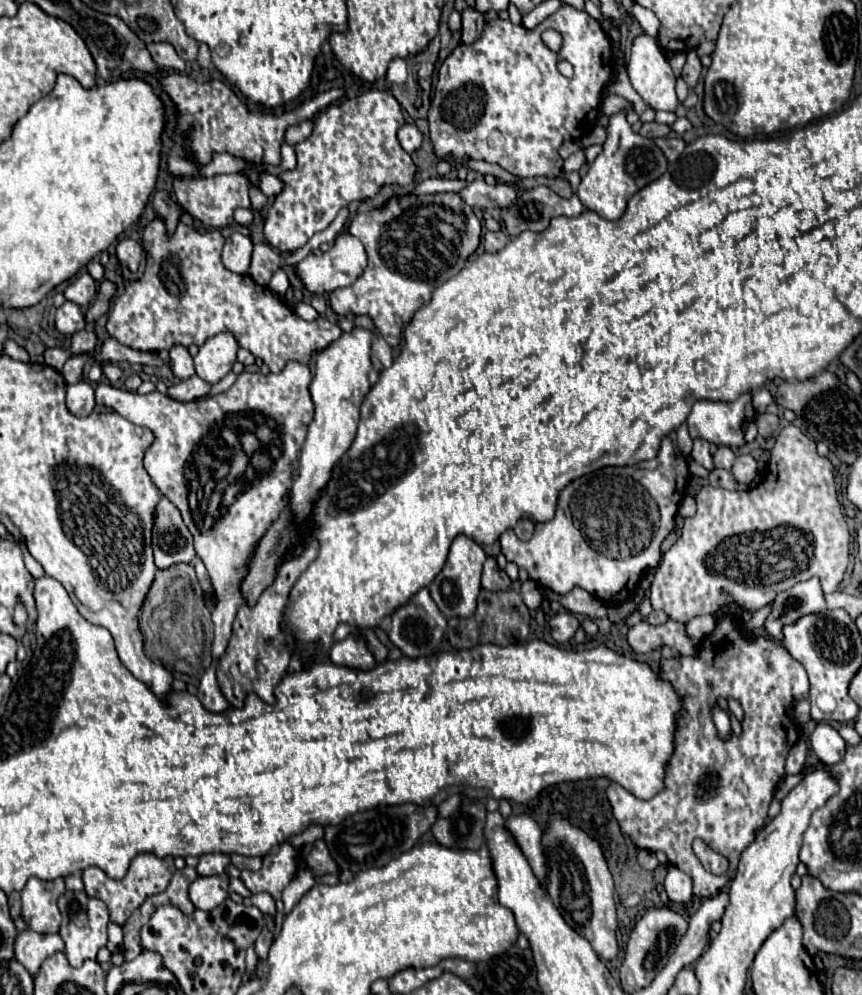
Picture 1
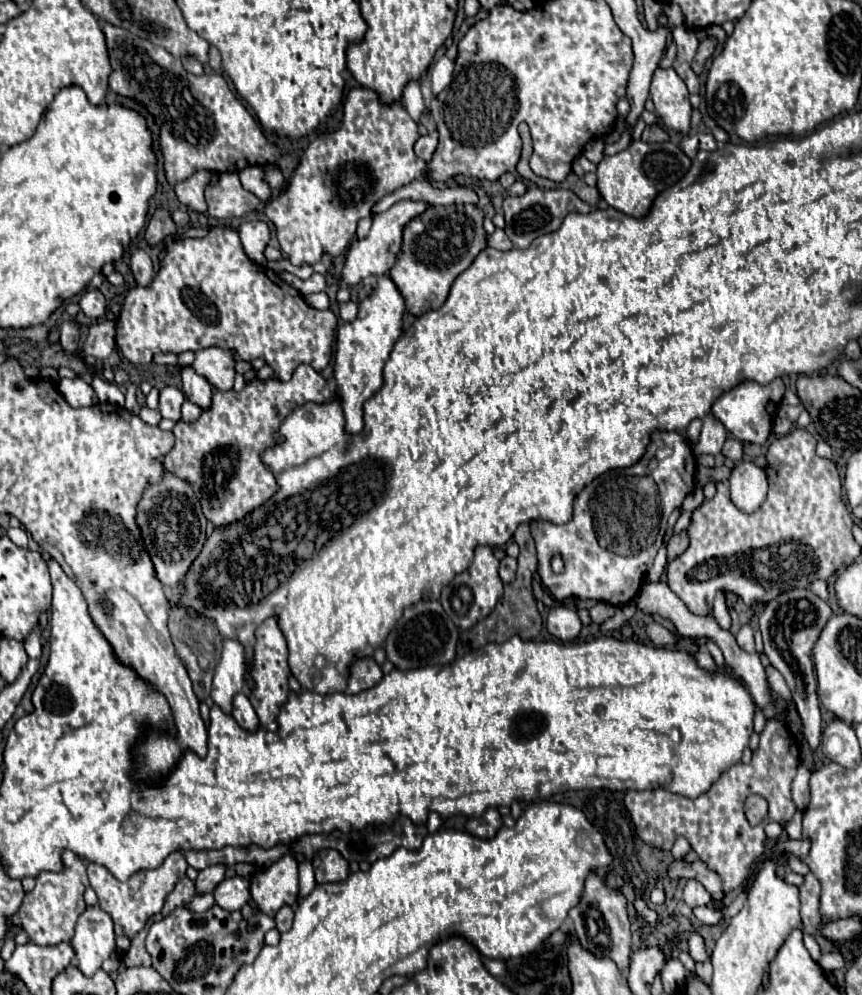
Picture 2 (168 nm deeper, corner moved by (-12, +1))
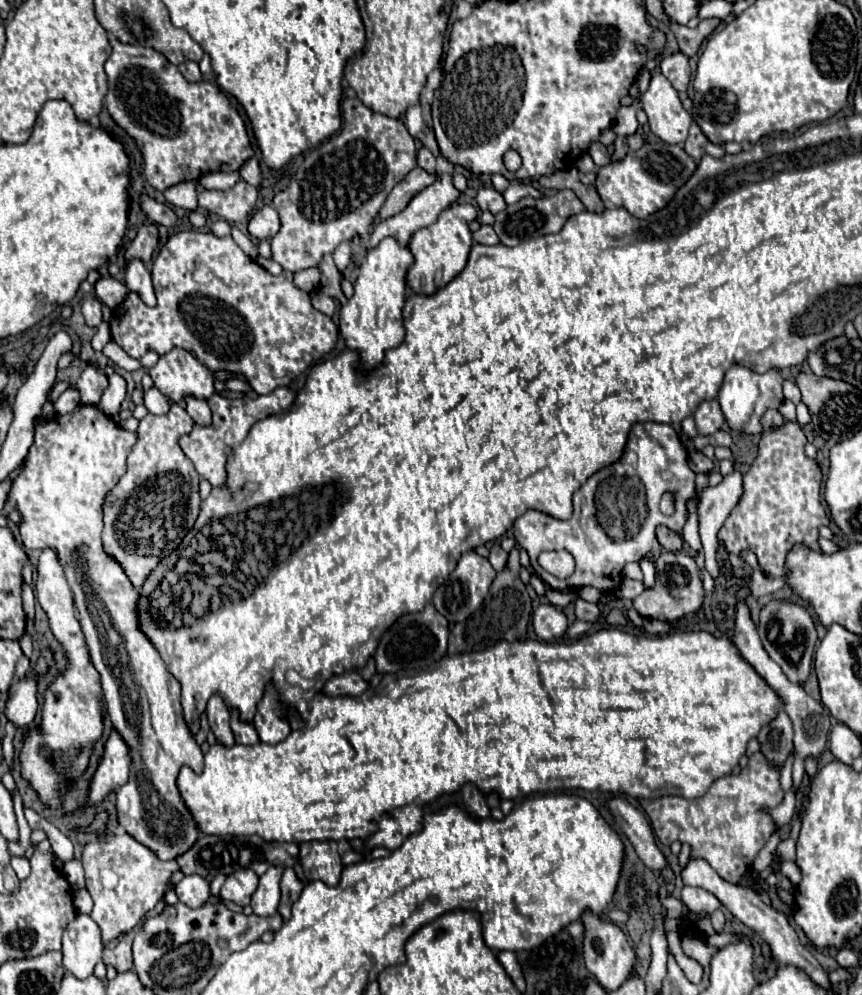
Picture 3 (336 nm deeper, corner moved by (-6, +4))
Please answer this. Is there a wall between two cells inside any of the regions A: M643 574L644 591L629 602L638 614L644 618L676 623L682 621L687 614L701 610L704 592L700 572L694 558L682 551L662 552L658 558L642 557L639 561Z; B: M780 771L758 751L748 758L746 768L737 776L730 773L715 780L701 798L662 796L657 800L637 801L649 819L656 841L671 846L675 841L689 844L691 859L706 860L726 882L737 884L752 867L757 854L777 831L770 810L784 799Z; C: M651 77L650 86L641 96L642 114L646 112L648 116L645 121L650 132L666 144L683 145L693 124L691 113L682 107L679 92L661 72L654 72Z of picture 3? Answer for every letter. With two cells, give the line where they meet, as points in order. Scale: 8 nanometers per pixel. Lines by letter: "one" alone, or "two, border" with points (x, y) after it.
A: two, border (653, 560), (652, 562), (656, 570), (655, 578), (652, 585), (645, 587)
B: one
C: one

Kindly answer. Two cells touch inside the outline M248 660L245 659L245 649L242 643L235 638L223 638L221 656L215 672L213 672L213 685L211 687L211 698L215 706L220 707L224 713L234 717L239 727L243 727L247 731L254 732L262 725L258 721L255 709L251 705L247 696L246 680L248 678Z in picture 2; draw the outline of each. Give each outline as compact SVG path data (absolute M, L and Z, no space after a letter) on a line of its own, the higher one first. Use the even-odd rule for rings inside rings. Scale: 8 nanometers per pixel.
M223 638L221 656L213 672L211 698L228 715L231 715L234 695L247 691L248 665L242 643L235 638Z
M246 692L234 695L231 714L239 727L254 732L258 730L258 727L262 725L262 722L258 721L258 716L254 711L255 709L248 698Z

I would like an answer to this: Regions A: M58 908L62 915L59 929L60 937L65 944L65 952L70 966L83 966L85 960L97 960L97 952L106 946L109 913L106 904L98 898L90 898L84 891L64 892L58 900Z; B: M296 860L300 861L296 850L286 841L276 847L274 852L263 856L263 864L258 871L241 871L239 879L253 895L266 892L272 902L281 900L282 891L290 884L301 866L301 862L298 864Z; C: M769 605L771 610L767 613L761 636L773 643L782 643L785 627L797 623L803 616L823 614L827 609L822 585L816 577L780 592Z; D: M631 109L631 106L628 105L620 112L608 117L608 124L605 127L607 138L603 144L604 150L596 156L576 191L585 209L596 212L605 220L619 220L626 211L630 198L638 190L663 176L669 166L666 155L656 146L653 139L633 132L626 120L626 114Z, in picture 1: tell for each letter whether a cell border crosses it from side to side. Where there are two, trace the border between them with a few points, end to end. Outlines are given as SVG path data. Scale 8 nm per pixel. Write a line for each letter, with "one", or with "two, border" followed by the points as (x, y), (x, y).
A: one
B: one
C: one
D: one

